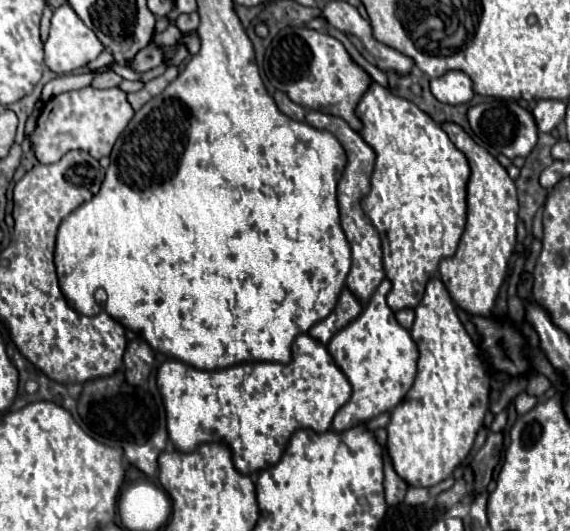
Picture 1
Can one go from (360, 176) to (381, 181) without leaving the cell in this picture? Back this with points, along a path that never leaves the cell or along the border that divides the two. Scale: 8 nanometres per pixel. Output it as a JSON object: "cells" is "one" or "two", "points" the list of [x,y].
{"cells":"two","points":[[362,137],[376,152],[374,172],[371,176],[371,189],[361,202],[364,213],[370,219]]}

